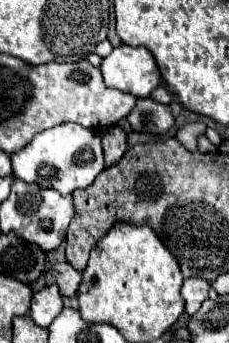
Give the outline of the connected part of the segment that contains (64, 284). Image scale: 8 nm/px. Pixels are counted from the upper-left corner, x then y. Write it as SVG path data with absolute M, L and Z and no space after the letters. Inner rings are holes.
M57 262L45 272L45 282L57 284L63 296L75 296L77 286L81 282L81 272L75 272L73 266L67 262Z

